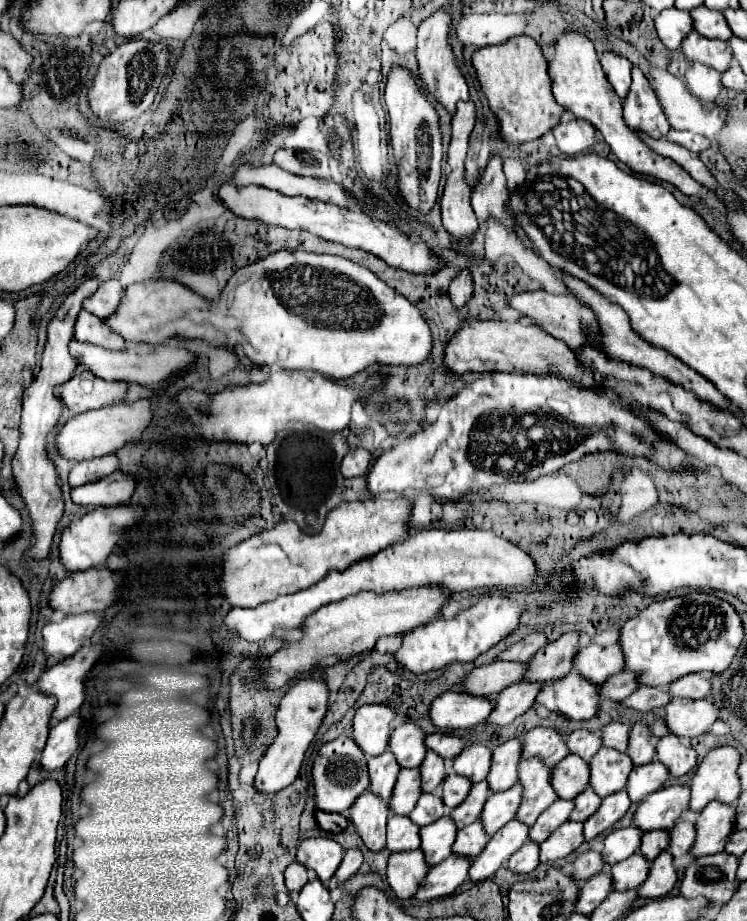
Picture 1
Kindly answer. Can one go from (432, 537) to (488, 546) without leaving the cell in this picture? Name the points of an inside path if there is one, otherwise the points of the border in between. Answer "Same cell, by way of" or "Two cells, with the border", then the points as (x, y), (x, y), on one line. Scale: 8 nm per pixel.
Same cell, by way of (448, 544)

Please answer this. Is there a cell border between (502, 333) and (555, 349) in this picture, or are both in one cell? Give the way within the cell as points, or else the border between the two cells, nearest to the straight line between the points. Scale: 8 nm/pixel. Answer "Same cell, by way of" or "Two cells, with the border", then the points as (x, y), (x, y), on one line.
Same cell, by way of (525, 352)

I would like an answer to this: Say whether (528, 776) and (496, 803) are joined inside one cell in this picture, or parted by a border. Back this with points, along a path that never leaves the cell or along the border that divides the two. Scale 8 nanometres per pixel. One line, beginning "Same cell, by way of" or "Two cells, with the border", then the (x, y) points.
Two cells, with the border (516, 819), (516, 813), (519, 811), (520, 801), (523, 801), (523, 787), (520, 785), (519, 781)

